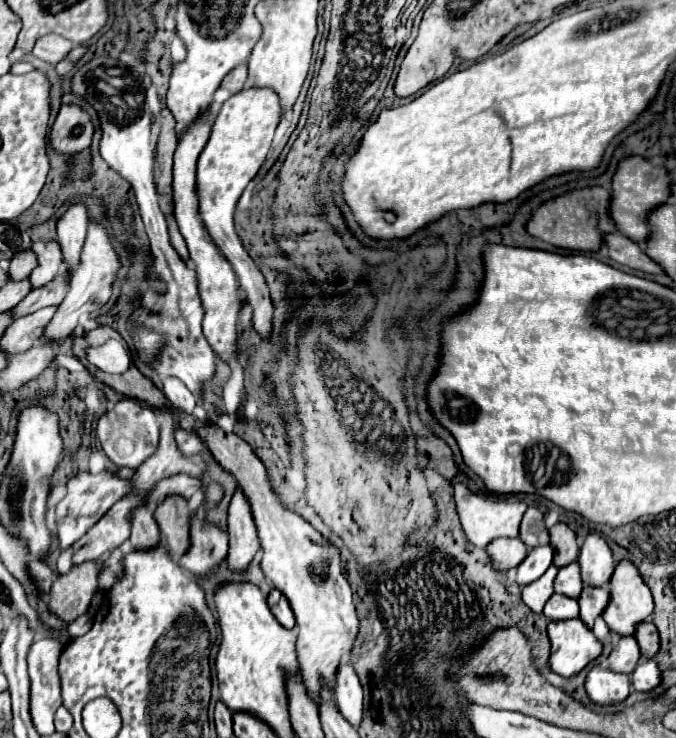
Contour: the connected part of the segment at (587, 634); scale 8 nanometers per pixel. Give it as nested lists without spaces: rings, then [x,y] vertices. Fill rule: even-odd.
[[[580,619],[548,623],[552,643],[550,669],[562,677],[576,677],[602,653],[602,643]]]

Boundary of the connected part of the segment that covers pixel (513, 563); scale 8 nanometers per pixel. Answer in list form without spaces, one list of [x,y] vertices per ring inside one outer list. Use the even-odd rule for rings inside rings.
[[[518,537],[516,539],[494,539],[486,551],[496,571],[508,571],[512,567],[518,567],[528,555],[528,547]]]

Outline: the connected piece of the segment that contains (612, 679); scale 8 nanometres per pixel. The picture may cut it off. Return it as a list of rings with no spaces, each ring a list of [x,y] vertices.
[[[592,667],[586,679],[586,691],[596,705],[616,705],[628,697],[630,679],[628,675],[618,675],[610,669]]]

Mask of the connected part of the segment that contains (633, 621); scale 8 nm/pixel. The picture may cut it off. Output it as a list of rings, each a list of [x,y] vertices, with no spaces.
[[[620,561],[616,565],[610,583],[612,599],[602,617],[610,631],[624,637],[634,635],[636,627],[654,613],[652,593],[642,581],[638,569],[628,561]]]

